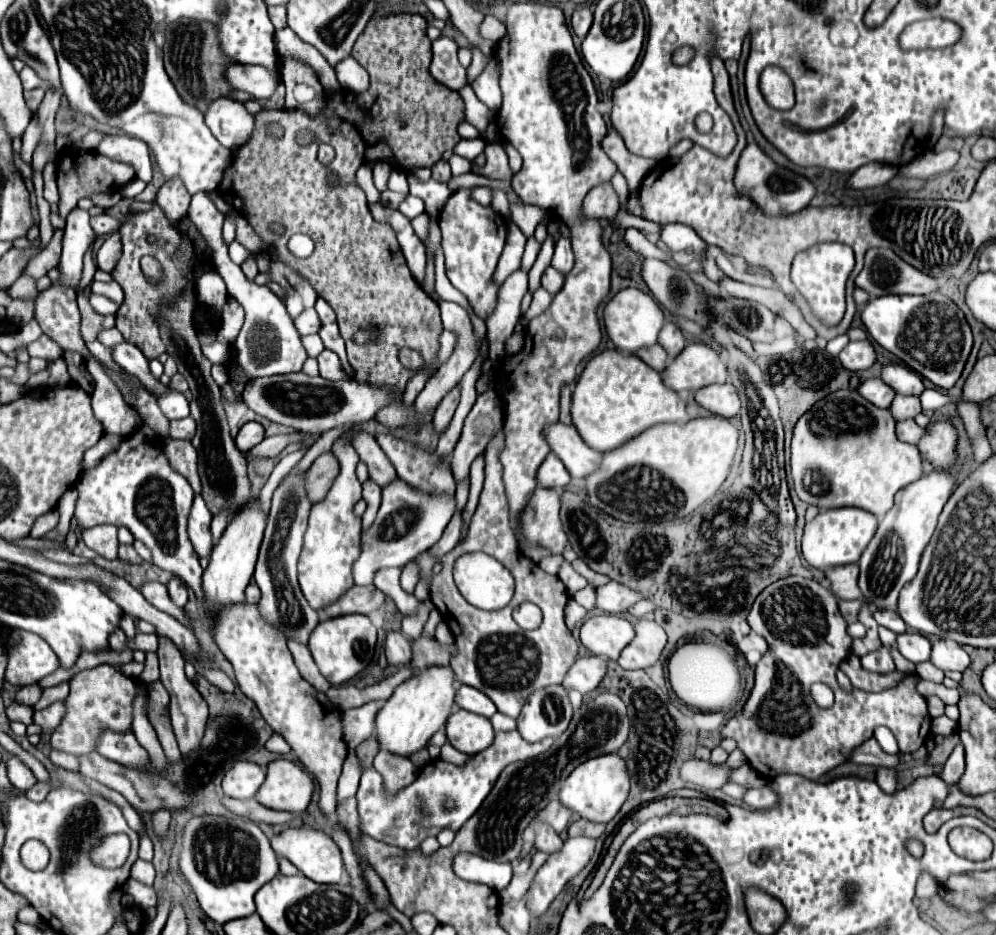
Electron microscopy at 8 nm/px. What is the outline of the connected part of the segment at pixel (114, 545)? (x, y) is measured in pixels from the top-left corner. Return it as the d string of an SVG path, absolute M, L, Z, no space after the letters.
M100 524L88 530L82 530L84 544L102 557L114 560L118 558L118 527L112 524Z

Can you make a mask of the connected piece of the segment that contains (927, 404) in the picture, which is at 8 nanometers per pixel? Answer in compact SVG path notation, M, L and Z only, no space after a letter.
M926 388L922 392L920 400L922 400L922 408L924 410L938 410L940 406L946 404L946 394L942 394L942 392L934 390L934 388Z

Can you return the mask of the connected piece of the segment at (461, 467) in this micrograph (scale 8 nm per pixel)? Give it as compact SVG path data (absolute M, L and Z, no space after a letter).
M480 394L478 400L476 400L476 404L472 406L470 414L466 416L462 436L460 436L460 440L458 440L456 448L454 448L454 454L452 454L450 468L452 468L456 484L460 484L462 480L466 480L470 476L470 464L474 462L476 456L484 454L488 442L502 430L502 426L504 426L504 410L502 410L500 396L498 394Z

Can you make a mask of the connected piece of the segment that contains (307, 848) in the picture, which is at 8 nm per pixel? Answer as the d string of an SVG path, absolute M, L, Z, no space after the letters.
M288 828L272 838L272 848L276 854L286 856L306 878L322 884L338 884L344 880L344 862L340 856L340 848L328 834L310 828Z

